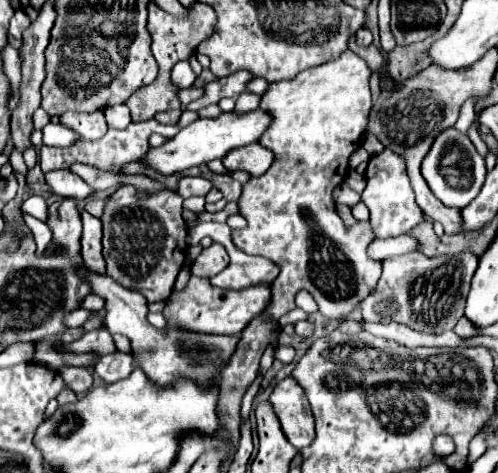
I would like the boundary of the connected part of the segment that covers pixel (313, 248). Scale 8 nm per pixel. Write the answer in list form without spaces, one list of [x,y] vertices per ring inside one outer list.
[[[347,49],[347,53],[343,53],[339,59],[305,69],[295,79],[269,83],[265,95],[261,97],[259,109],[271,113],[271,125],[265,129],[259,141],[275,155],[275,161],[267,173],[261,177],[251,177],[249,183],[243,185],[238,206],[239,213],[247,219],[247,227],[233,231],[233,243],[249,255],[271,259],[281,269],[279,279],[275,279],[271,285],[271,301],[263,311],[263,317],[269,321],[277,321],[281,315],[295,309],[295,295],[301,289],[313,295],[319,311],[325,317],[343,319],[377,285],[381,275],[381,261],[373,261],[365,253],[369,241],[375,237],[369,223],[365,221],[357,227],[345,229],[333,201],[333,189],[345,181],[349,157],[359,147],[361,135],[367,127],[367,115],[371,109],[369,77],[371,69],[367,67],[365,59]]]

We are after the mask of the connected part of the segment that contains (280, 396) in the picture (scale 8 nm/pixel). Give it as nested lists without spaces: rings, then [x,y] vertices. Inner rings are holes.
[[[291,375],[277,383],[269,401],[273,403],[285,437],[295,449],[301,449],[315,439],[315,421],[309,401],[303,387],[295,383]]]

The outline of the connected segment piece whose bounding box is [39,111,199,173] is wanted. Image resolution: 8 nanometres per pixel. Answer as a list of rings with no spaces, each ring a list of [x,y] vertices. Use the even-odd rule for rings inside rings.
[[[183,111],[179,121],[175,125],[161,125],[157,123],[155,119],[151,121],[141,121],[141,123],[129,123],[127,129],[119,131],[119,129],[109,129],[101,139],[97,141],[77,141],[75,145],[69,145],[69,147],[47,147],[43,145],[41,147],[41,153],[39,153],[39,161],[41,165],[49,165],[49,171],[53,169],[65,169],[65,167],[71,167],[73,163],[87,163],[91,167],[97,167],[97,169],[103,169],[103,171],[113,171],[113,173],[119,173],[117,169],[121,169],[125,163],[131,163],[131,161],[137,161],[147,149],[147,139],[151,133],[159,133],[163,137],[173,137],[175,133],[179,133],[187,123],[193,123],[199,115],[197,113],[191,113],[191,111]]]

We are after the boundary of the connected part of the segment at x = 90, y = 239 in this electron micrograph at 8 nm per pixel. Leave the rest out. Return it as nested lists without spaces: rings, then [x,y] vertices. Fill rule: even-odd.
[[[81,209],[83,233],[81,233],[81,257],[89,269],[105,273],[105,261],[101,255],[101,219]]]

